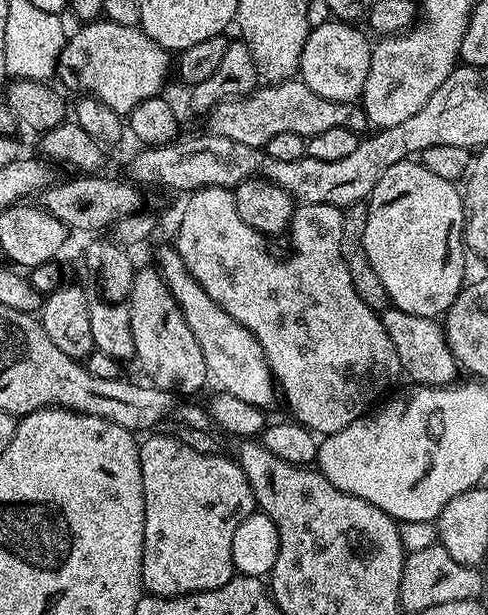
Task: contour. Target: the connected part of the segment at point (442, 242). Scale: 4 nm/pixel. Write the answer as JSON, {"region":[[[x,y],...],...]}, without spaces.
{"region":[[[413,159],[395,163],[395,167],[387,167],[387,171],[383,171],[383,179],[379,179],[379,183],[373,185],[373,189],[367,198],[367,227],[363,231],[363,247],[367,251],[367,259],[371,263],[375,275],[379,275],[379,279],[383,282],[384,296],[389,298],[392,308],[402,309],[411,315],[432,317],[434,319],[440,318],[449,310],[451,303],[455,303],[455,299],[461,293],[467,281],[467,276],[465,277],[464,255],[461,253],[449,253],[449,249],[456,247],[457,241],[459,245],[464,232],[465,206],[463,204],[462,194],[454,182],[448,181],[447,179],[439,179],[439,175],[431,175],[431,171],[427,171],[427,167],[423,167]]]}

